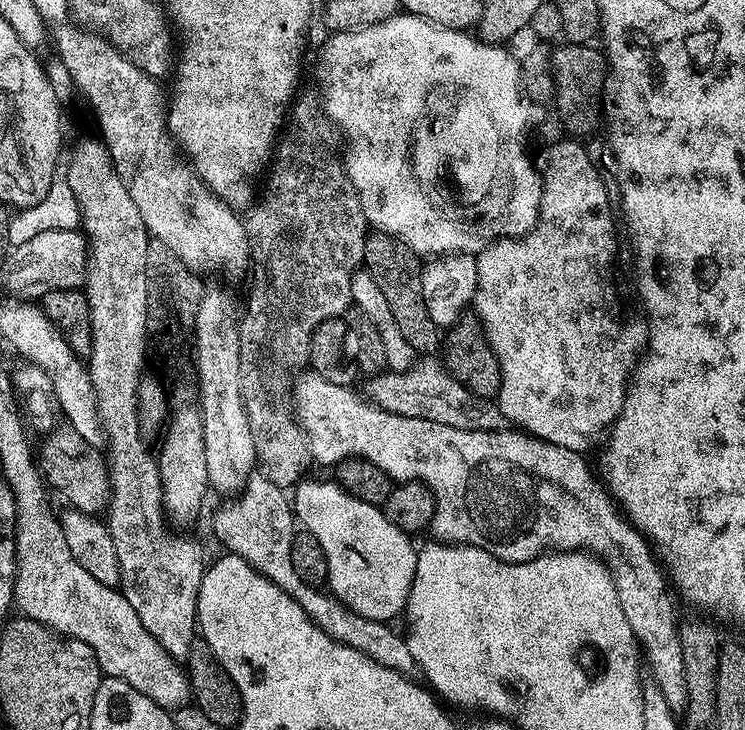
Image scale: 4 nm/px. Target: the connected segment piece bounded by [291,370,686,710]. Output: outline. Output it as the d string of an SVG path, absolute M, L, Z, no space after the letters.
M304 370L293 379L292 382L292 407L296 413L296 421L300 423L300 429L306 434L308 448L312 451L313 461L318 465L329 464L335 466L343 460L349 460L356 456L366 462L374 462L378 470L382 470L394 482L420 481L432 493L434 502L433 516L430 523L430 531L436 536L437 541L453 546L467 546L469 548L481 548L486 550L494 558L504 560L507 564L525 564L527 560L536 560L539 556L549 552L587 552L597 557L608 568L608 575L612 577L614 586L618 590L618 602L622 602L622 614L626 614L626 622L630 622L630 630L636 636L636 643L646 653L646 668L652 671L651 679L660 687L662 694L668 699L668 705L674 710L683 709L686 698L686 674L684 673L684 659L682 658L682 646L680 645L680 629L676 612L672 609L672 600L668 597L670 584L662 571L649 543L644 539L644 533L639 532L622 515L621 509L614 503L607 487L598 479L597 473L584 461L585 457L574 450L566 450L566 446L554 446L545 440L539 440L536 436L529 436L523 430L458 430L454 426L442 426L438 422L430 422L422 418L406 418L398 414L390 414L386 410L369 404L367 399L358 397L352 393L351 387L330 382L320 372Z

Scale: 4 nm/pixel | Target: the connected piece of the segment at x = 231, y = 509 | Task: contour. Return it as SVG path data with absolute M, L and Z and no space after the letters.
M254 478L249 481L247 488L240 496L225 504L228 505L225 508L218 509L216 512L216 536L228 547L225 549L231 555L240 556L250 567L261 572L270 582L274 582L274 586L281 588L298 606L302 606L305 614L337 644L345 644L348 648L358 650L362 654L374 658L374 662L378 662L395 672L412 674L412 672L417 671L414 654L410 654L407 639L401 633L399 636L392 629L393 625L391 623L383 620L362 618L353 612L349 612L335 596L319 588L312 588L306 582L302 582L302 578L298 578L298 573L294 571L294 562L290 562L290 546L294 535L294 527L292 528L292 524L294 525L294 504L285 489L279 488L267 478Z

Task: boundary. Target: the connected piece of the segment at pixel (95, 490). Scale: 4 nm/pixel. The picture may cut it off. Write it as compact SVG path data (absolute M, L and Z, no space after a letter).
M65 430L66 432L52 432L44 440L44 445L38 448L38 467L46 481L49 489L61 492L66 499L69 500L71 507L79 512L89 514L100 514L108 507L108 466L106 456L103 451L98 450L99 447L95 443L89 443L86 438L74 432L73 430Z

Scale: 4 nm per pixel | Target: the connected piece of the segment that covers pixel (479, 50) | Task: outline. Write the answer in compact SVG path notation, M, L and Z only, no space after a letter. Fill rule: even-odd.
M401 11L378 22L367 24L364 28L354 28L350 32L332 32L320 52L320 68L324 71L324 108L328 116L340 127L344 140L348 143L346 152L346 167L348 177L362 202L364 217L375 231L385 232L403 240L417 254L449 254L453 247L479 248L485 240L498 232L520 232L528 228L536 213L536 202L539 199L539 184L532 168L528 167L520 150L520 129L524 111L520 88L520 64L534 50L542 47L538 34L534 34L531 26L518 30L508 39L506 47L495 44L485 44L475 35L459 28L447 28L441 24L430 22L426 18L416 16L412 12Z

